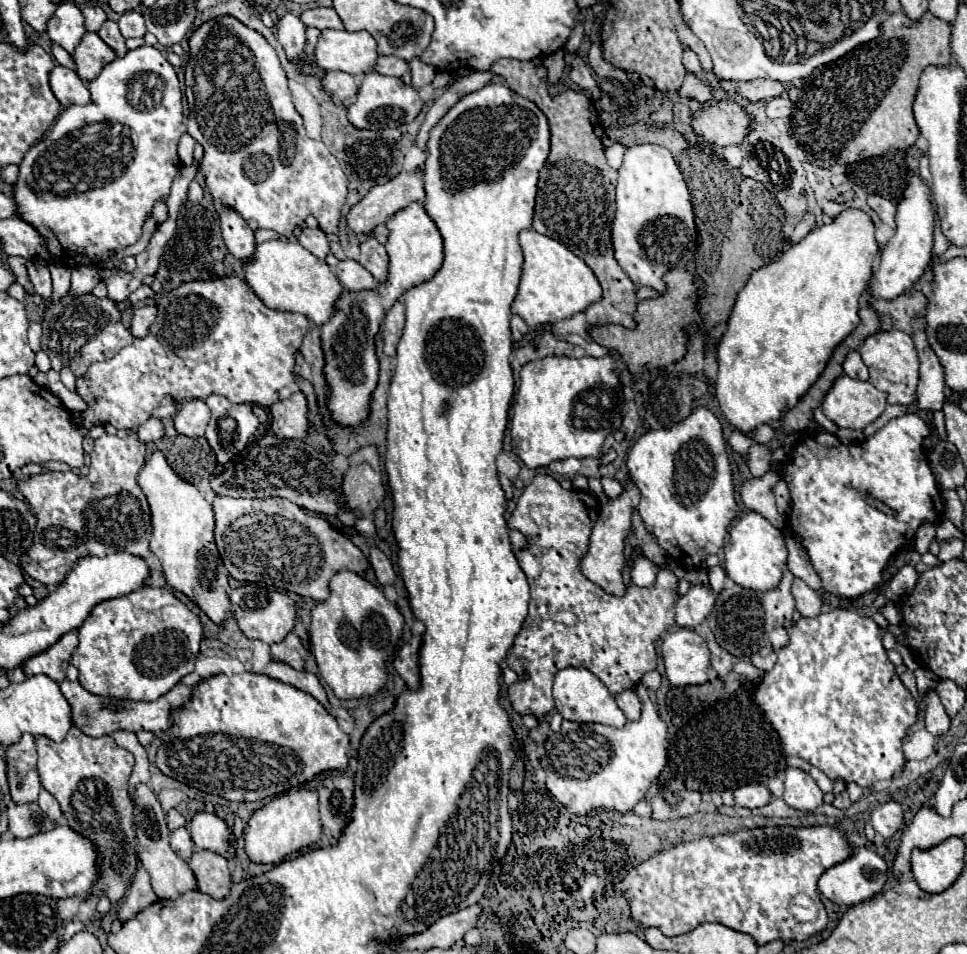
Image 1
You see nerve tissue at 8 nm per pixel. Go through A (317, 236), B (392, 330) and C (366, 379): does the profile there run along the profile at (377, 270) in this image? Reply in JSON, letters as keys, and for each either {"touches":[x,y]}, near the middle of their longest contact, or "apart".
{"A":"apart","B":"apart","C":{"touches":[388,263]}}

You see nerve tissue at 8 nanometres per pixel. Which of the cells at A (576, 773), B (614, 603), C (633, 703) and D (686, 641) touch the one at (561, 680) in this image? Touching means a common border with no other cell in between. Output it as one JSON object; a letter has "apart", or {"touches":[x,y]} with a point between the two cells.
{"A":{"touches":[596,722]},"B":{"touches":[579,667]},"C":{"touches":[620,709]},"D":"apart"}

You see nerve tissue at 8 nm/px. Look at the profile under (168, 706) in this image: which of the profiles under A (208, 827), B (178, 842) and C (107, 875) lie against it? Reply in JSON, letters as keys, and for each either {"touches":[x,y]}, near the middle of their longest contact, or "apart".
{"A":"apart","B":"apart","C":{"touches":[90,735]}}

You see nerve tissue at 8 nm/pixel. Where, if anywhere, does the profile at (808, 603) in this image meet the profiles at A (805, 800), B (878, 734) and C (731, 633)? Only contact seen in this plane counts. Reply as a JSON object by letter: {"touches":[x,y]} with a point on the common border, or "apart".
{"A":"apart","B":{"touches":[814,615]},"C":{"touches":[792,593]}}

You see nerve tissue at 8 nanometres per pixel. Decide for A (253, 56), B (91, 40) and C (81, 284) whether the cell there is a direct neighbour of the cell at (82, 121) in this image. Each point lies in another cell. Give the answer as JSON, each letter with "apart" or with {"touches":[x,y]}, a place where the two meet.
{"A":{"touches":[186,125]},"B":{"touches":[102,69]},"C":{"touches":[84,264]}}

